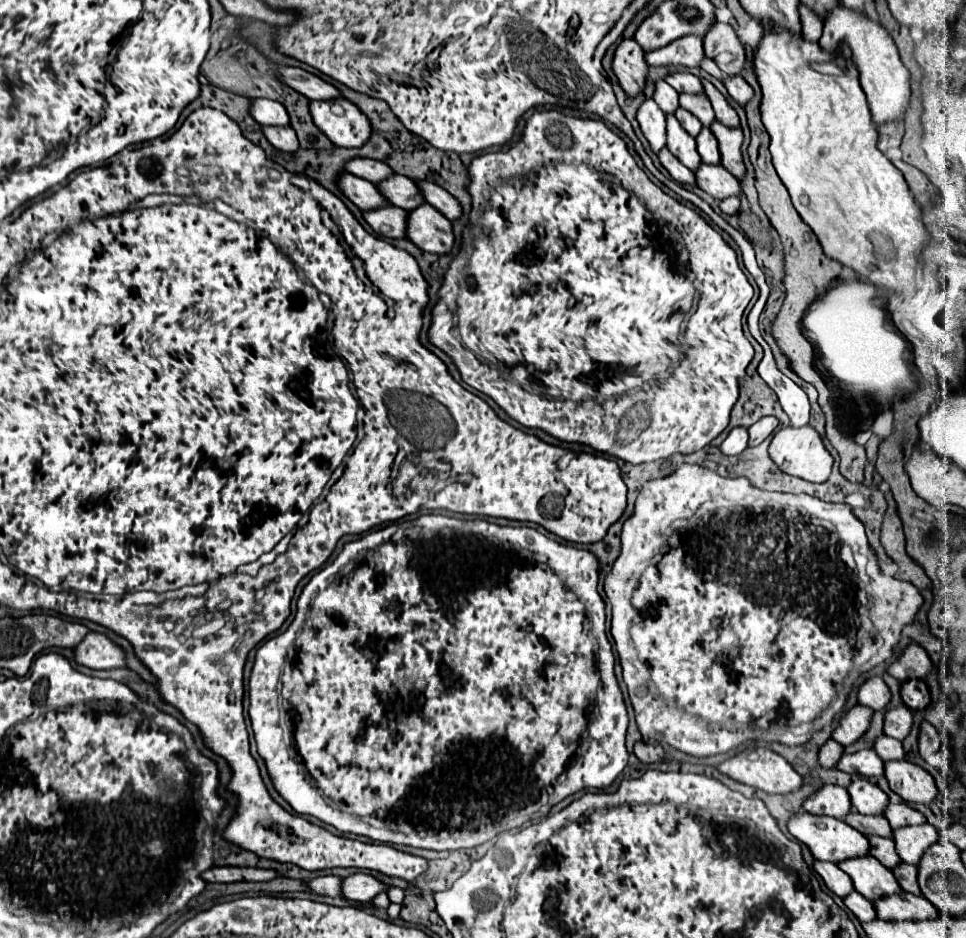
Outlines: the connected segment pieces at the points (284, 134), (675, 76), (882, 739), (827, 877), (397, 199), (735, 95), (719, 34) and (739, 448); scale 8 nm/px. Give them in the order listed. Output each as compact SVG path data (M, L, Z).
M267 126L261 132L267 138L267 142L281 152L299 150L299 140L297 140L297 134L291 126L285 126L285 128L283 126Z
M673 72L665 76L665 82L669 82L677 92L689 92L689 94L703 94L703 86L697 76L691 72Z
M881 734L875 744L873 744L875 752L887 762L887 760L903 760L903 746L899 740L895 738L889 738L885 734Z
M815 860L813 862L813 870L821 876L821 880L825 882L825 886L837 894L837 896L847 896L849 892L853 892L853 882L851 878L839 870L837 864L831 864L831 862L821 862L821 860Z
M393 174L391 178L385 178L383 182L377 184L379 192L383 194L383 198L397 208L403 208L407 212L411 212L413 208L417 208L423 202L423 196L419 194L419 188L415 182L411 182L411 178L401 176L401 174Z
M725 76L723 78L723 84L725 84L729 96L733 100L737 100L739 104L747 104L751 100L751 96L753 96L751 86L741 76Z
M713 22L703 36L703 50L725 74L739 74L745 66L745 50L729 24Z
M733 428L725 442L721 444L721 452L727 456L741 454L747 448L747 430L745 428Z

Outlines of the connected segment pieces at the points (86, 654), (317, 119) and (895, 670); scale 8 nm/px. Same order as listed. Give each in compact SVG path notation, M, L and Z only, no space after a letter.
M89 632L83 642L79 642L75 648L75 662L93 670L105 670L105 668L123 668L125 666L125 654L119 646L115 646L107 636Z
M331 98L327 102L309 102L315 126L341 148L359 148L371 136L371 124L361 110L355 110L345 98Z
M909 644L901 656L889 664L887 672L899 682L905 682L909 678L925 678L931 672L931 660L919 644Z

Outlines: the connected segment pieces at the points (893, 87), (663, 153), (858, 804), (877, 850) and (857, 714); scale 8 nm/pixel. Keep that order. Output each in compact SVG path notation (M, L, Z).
M841 4L829 12L829 16L823 20L823 36L819 38L819 46L827 52L835 52L837 44L845 40L851 48L855 66L861 74L861 86L867 94L867 104L873 116L875 124L885 124L897 118L905 116L907 104L909 104L909 72L901 64L897 48L889 36L889 32L875 20L867 18L859 10L843 8Z
M667 148L659 150L657 156L673 180L677 180L681 184L695 184L695 174L691 170L687 170L687 166L683 166L671 152L667 152Z
M853 780L849 786L847 786L847 792L851 796L851 804L857 812L861 814L883 814L885 812L885 806L889 802L887 794L871 784L869 780Z
M867 836L869 840L869 854L873 858L877 858L883 866L887 868L895 868L897 864L901 864L901 858L895 852L895 842L891 838L883 838L883 836Z
M853 706L849 712L845 712L839 720L839 726L831 732L831 738L835 742L839 742L841 746L849 746L853 744L857 738L861 738L865 734L865 730L869 728L869 720L871 720L873 710L867 706Z

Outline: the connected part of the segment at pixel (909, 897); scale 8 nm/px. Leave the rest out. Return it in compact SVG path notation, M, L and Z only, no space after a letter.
M899 892L873 902L875 912L881 920L931 920L939 918L939 910L923 896Z

